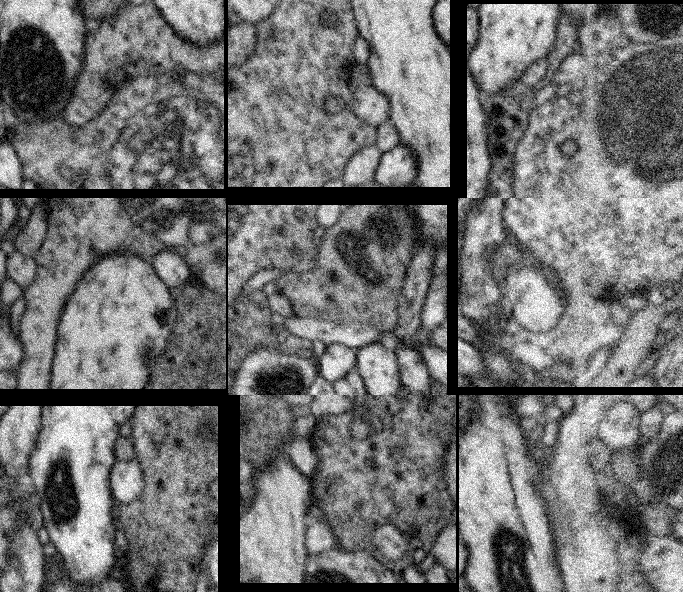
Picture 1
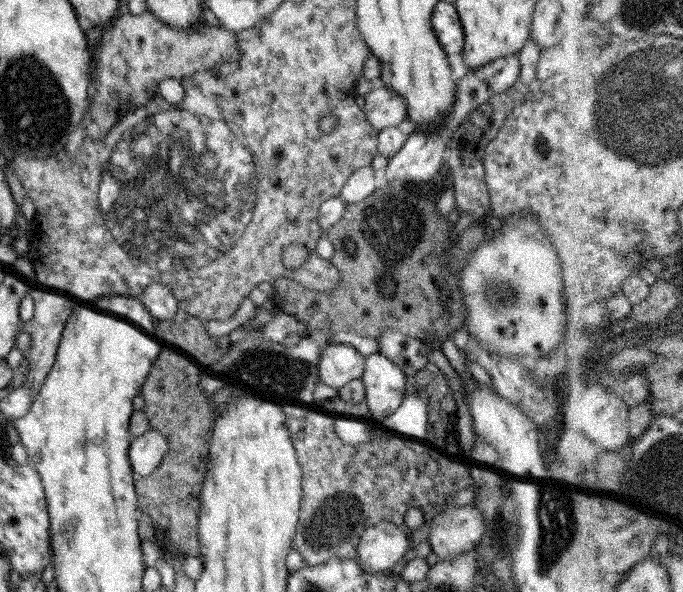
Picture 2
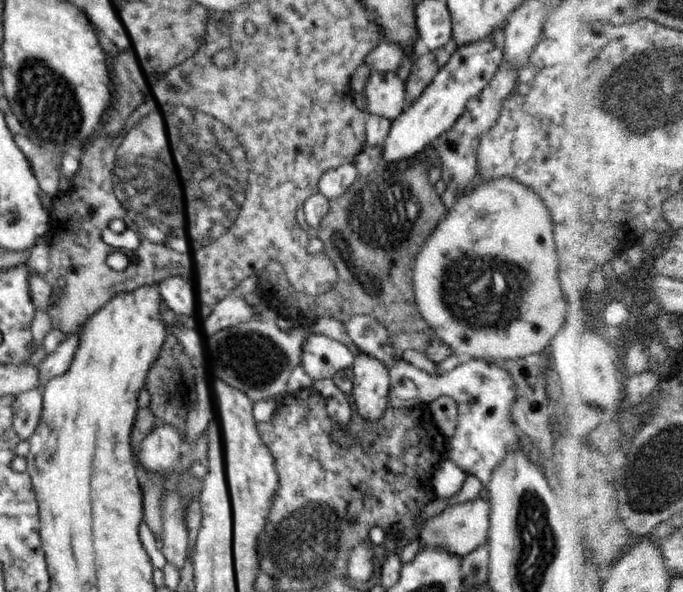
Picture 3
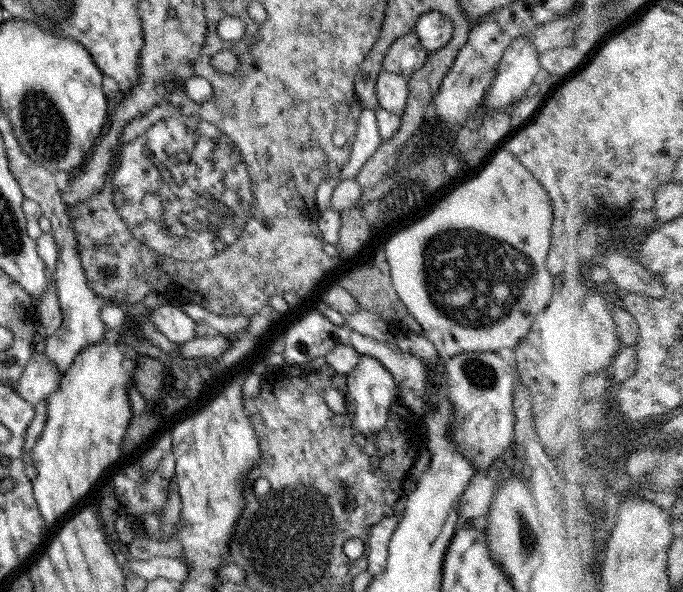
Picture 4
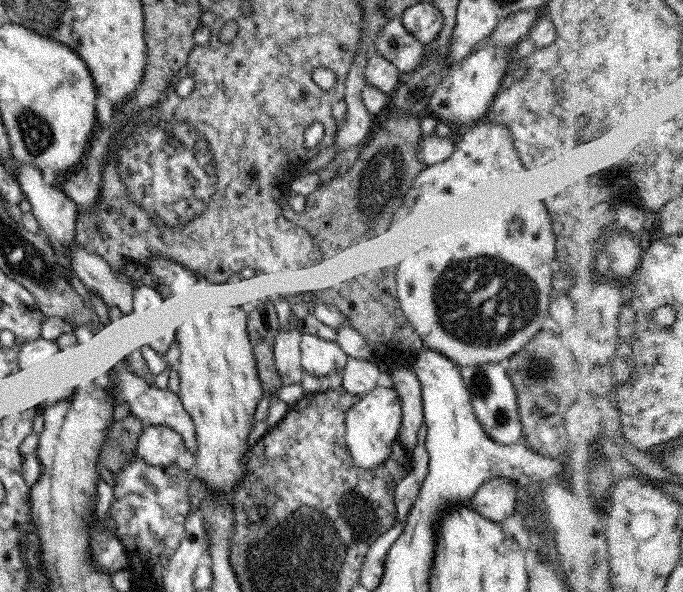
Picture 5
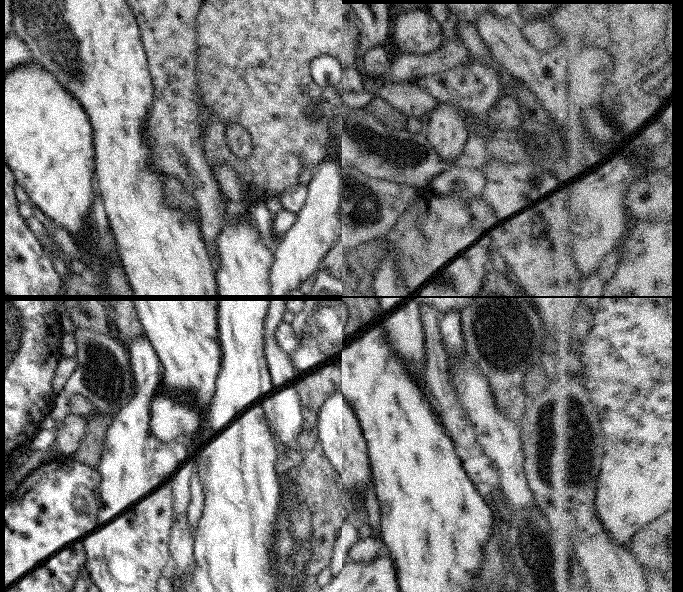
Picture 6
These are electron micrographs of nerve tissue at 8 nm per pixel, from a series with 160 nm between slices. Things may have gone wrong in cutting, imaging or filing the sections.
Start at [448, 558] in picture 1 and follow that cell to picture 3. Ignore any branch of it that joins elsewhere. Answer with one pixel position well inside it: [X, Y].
[463, 528]

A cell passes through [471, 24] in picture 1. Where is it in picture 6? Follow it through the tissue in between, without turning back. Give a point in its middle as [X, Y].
[417, 32]

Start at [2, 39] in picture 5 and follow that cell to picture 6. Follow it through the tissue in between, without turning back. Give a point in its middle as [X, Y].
[45, 137]

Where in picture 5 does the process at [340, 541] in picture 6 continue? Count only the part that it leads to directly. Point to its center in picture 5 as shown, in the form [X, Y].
[371, 572]

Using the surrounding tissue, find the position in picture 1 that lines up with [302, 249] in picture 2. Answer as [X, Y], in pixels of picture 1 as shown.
[297, 246]

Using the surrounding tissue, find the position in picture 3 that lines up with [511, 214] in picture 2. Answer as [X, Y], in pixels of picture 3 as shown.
[506, 212]

